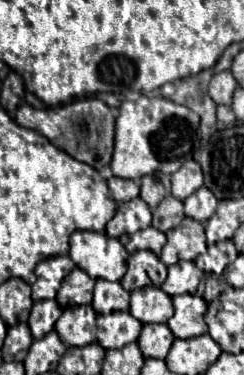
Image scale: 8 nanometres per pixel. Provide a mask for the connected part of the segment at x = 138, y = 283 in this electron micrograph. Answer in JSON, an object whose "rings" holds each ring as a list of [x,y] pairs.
{"rings":[[[133,252],[127,262],[127,274],[123,276],[121,284],[131,292],[143,286],[161,286],[165,278],[167,278],[167,266],[159,260],[159,256],[155,256],[153,252]]]}

